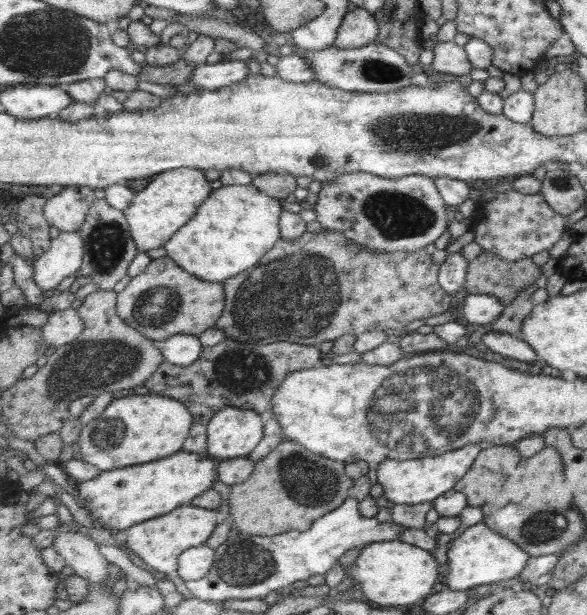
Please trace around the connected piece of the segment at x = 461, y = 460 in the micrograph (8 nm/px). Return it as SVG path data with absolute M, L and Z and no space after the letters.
M476 442L450 453L444 453L442 456L386 461L378 467L377 480L384 488L385 497L395 504L432 502L438 497L442 497L443 494L456 489L460 479L468 472L480 452L487 446L484 442Z

